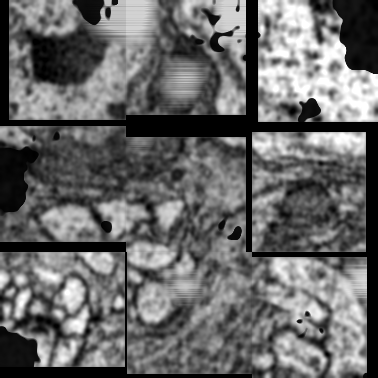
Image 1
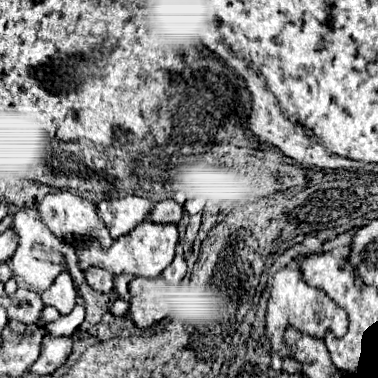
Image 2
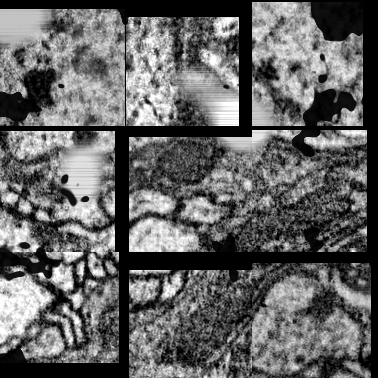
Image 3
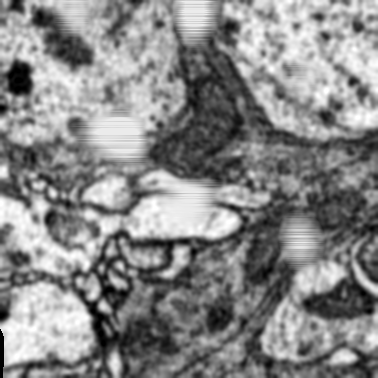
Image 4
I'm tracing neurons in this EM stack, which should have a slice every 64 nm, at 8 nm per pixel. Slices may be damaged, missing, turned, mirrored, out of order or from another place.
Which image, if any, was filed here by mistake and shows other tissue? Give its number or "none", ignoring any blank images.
none

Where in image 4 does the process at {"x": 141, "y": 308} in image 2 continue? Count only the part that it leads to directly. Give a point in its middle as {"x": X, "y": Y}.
{"x": 141, "y": 258}

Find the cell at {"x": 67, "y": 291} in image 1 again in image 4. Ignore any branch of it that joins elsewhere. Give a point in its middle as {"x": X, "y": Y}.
{"x": 92, "y": 287}

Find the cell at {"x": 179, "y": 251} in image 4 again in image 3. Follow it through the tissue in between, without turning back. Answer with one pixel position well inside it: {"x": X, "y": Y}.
{"x": 171, "y": 285}

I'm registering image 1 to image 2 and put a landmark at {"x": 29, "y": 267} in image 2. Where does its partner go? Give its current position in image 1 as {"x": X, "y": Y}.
{"x": 44, "y": 270}

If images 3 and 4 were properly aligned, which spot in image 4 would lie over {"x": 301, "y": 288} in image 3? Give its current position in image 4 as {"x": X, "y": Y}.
{"x": 325, "y": 278}

